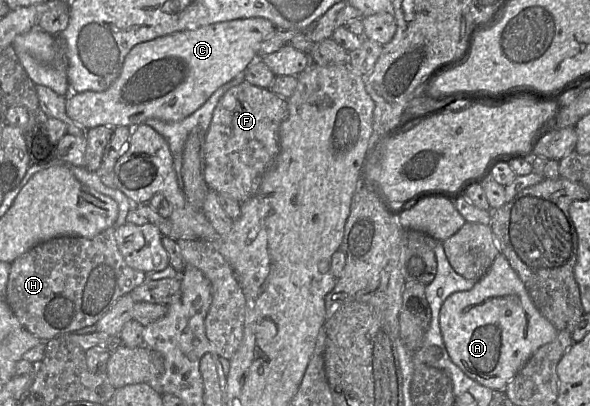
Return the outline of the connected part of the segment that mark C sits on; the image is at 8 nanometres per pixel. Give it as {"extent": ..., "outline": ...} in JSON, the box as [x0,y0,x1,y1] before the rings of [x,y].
{"extent":[66,18,276,128],"outline":[[[266,18],[217,22],[160,36],[135,45],[127,54],[119,77],[101,92],[71,93],[66,113],[81,128],[135,127],[149,119],[180,121],[199,109],[222,85],[258,58],[262,42],[276,31]]]}

